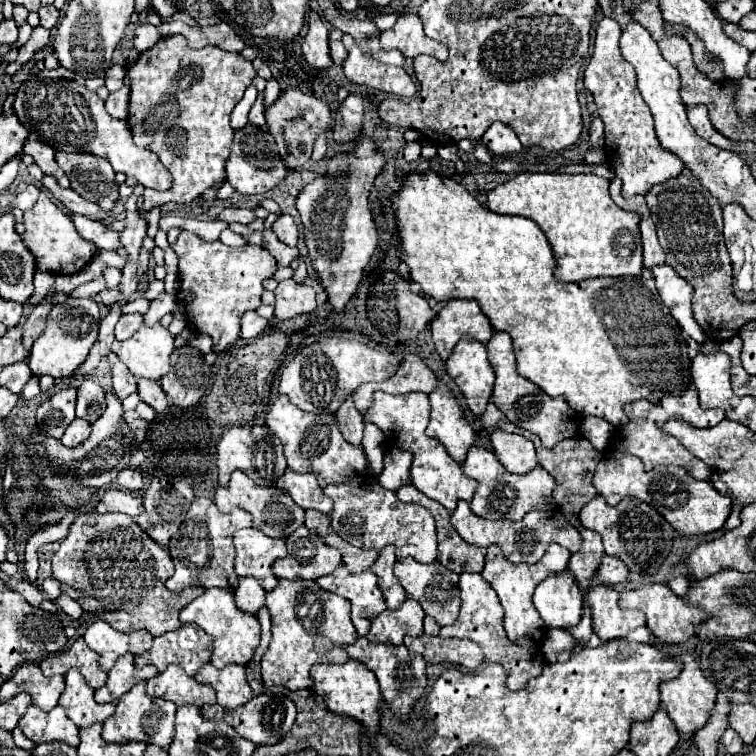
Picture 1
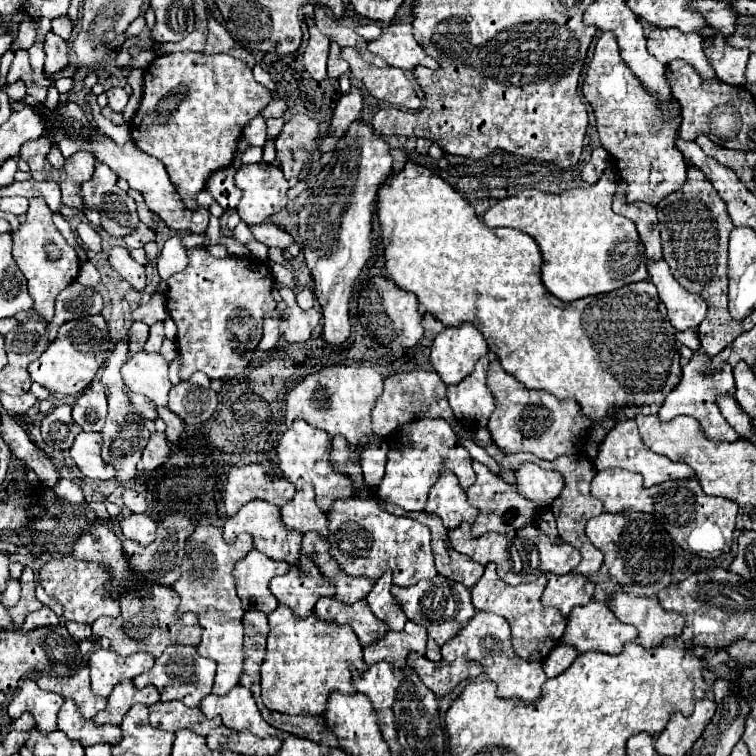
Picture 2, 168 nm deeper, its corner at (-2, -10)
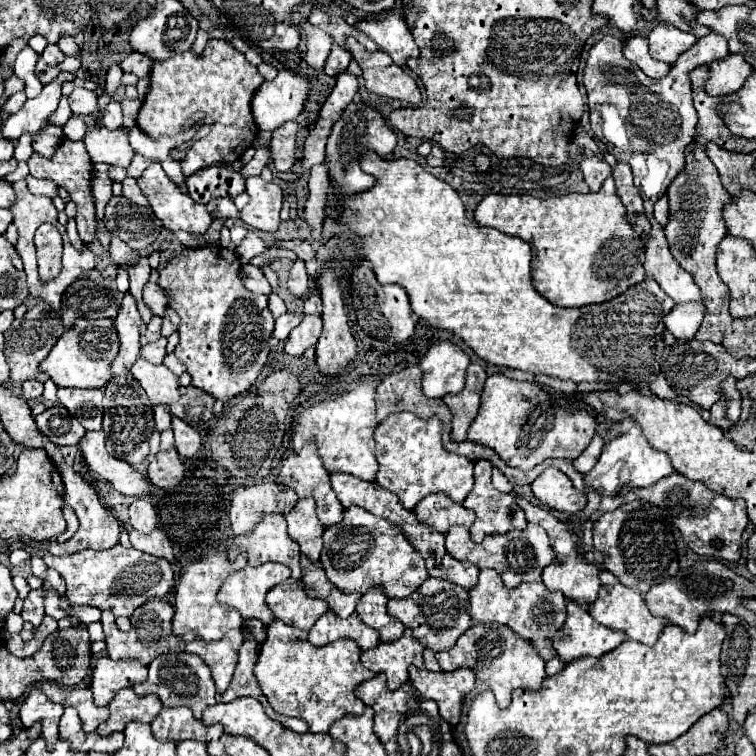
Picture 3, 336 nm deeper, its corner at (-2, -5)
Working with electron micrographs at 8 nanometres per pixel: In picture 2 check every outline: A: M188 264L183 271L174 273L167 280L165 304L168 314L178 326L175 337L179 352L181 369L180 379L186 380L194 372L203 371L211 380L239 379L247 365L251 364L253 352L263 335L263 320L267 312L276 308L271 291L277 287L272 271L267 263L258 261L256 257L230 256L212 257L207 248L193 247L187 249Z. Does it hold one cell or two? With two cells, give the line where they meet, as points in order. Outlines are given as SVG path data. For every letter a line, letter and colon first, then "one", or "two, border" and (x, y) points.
A: one

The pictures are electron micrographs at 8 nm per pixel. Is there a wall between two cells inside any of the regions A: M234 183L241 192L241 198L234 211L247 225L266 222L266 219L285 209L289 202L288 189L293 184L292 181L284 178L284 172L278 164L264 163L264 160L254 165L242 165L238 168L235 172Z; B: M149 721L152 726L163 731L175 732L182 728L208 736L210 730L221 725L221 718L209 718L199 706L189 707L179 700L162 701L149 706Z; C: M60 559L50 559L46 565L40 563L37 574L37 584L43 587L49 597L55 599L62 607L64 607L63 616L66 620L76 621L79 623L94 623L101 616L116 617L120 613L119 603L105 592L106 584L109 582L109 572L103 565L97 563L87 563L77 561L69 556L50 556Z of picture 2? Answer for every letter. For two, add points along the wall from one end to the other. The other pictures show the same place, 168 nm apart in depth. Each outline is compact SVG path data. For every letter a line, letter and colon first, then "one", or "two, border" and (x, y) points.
A: one
B: one
C: one

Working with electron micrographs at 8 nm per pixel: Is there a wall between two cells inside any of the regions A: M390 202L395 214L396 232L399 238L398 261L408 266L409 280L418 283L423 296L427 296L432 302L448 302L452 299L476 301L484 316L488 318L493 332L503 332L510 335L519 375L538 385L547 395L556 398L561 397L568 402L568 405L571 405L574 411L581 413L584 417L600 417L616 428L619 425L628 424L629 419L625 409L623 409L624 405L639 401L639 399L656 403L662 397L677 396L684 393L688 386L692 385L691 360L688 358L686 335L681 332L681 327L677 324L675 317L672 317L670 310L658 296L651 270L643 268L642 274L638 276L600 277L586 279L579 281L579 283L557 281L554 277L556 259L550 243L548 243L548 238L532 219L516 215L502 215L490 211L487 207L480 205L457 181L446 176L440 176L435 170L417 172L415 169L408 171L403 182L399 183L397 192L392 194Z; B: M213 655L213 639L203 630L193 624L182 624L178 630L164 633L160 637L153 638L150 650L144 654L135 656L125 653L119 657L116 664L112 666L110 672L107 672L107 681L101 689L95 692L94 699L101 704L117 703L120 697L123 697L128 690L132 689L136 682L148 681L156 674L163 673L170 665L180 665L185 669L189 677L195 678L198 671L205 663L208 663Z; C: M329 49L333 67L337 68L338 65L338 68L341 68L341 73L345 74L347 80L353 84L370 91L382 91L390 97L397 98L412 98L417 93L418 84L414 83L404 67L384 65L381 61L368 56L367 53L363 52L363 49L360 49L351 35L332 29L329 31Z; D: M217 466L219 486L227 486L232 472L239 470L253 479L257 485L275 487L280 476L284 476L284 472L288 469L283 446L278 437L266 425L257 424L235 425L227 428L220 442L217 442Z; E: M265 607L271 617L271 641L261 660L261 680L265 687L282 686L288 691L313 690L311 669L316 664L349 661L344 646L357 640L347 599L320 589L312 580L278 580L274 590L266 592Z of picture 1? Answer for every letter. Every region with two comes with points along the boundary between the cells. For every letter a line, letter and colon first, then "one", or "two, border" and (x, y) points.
A: one
B: two, border (135, 656), (134, 664), (137, 667), (152, 665), (159, 672)
C: two, border (345, 34), (341, 38), (341, 42), (346, 49), (346, 56), (341, 68)
D: one
E: one

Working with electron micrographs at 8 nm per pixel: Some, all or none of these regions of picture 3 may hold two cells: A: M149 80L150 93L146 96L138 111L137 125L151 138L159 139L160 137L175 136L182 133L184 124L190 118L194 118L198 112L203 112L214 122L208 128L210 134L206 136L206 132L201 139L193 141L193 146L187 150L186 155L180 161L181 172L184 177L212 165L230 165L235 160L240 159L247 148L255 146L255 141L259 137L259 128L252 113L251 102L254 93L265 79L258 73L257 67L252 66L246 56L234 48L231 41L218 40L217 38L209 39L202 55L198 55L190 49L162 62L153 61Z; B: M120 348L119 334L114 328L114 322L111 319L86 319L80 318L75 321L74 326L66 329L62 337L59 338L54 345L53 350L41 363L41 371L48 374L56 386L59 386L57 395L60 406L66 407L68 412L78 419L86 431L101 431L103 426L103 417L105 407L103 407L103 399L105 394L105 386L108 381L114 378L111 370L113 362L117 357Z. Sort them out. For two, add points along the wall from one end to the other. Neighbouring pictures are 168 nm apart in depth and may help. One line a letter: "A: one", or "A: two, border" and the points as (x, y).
A: one
B: two, border (59, 387), (81, 388), (103, 388)

